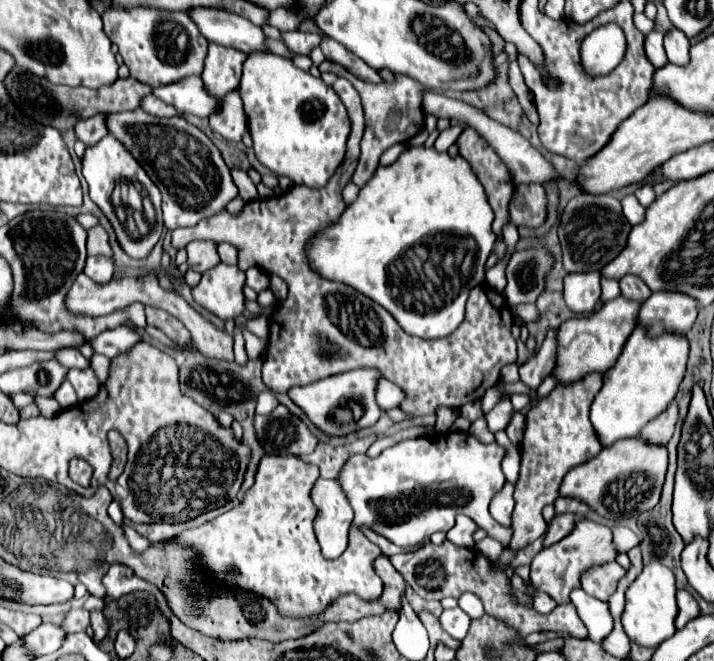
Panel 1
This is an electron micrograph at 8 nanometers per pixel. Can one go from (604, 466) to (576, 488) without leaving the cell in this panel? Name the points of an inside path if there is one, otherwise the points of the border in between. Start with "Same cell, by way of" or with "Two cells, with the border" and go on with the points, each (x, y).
Same cell, by way of (577, 490)

